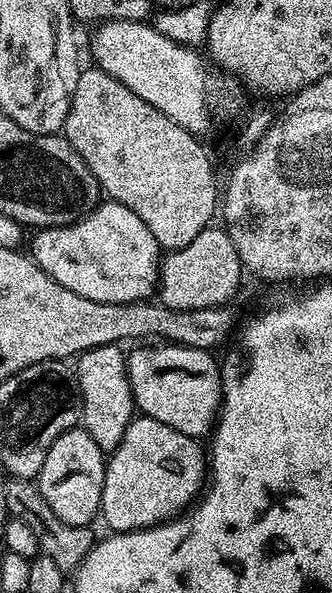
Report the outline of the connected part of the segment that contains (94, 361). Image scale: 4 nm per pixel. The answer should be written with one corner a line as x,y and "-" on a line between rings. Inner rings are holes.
119,344
88,349
79,354
74,365
84,404
82,427
88,432
90,439
94,439
94,443
98,443
98,447
105,451
114,450
118,447
118,443
122,443
122,435
134,416
126,353
120,349
123,348

